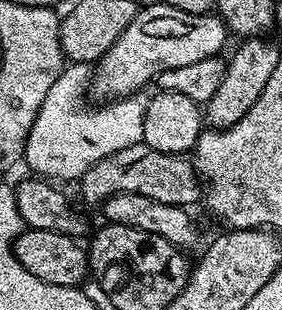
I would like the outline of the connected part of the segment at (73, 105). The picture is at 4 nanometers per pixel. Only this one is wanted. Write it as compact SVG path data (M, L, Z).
M71 63L64 66L63 72L57 77L57 81L53 85L53 89L49 89L49 93L45 97L45 101L41 105L41 109L37 113L37 117L33 121L33 129L29 129L29 137L27 138L27 144L23 146L23 159L25 163L28 163L32 167L34 174L39 177L46 177L51 181L59 181L57 179L72 179L72 181L78 181L83 178L83 174L87 172L90 167L97 165L97 161L101 161L105 157L109 157L109 153L118 153L121 149L129 149L129 145L137 145L143 142L143 110L147 107L147 99L142 94L136 93L129 95L121 99L114 101L104 102L103 107L83 107L83 91L85 95L85 88L89 83L89 67L85 63Z

